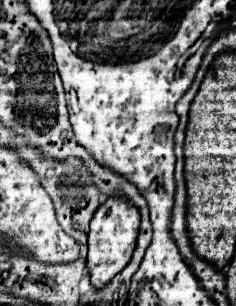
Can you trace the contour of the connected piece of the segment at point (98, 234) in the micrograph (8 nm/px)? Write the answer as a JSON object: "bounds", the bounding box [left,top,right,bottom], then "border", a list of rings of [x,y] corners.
{"bounds":[86,200,140,288],"border":[[[106,200],[94,214],[90,232],[88,232],[88,258],[86,266],[90,272],[90,282],[94,288],[104,288],[112,282],[112,278],[122,272],[122,268],[130,262],[132,252],[136,248],[136,236],[140,228],[140,214],[136,208],[124,200]]]}

